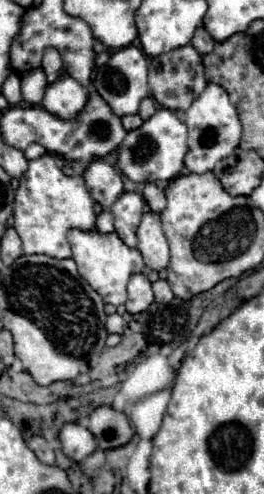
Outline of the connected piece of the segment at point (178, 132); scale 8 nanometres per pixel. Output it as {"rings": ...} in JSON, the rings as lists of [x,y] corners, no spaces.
{"rings":[[[161,108],[147,122],[143,122],[141,128],[127,134],[123,150],[119,150],[119,168],[133,182],[145,182],[147,178],[149,182],[173,180],[181,174],[183,158],[187,152],[187,126],[175,116],[175,112]]]}

